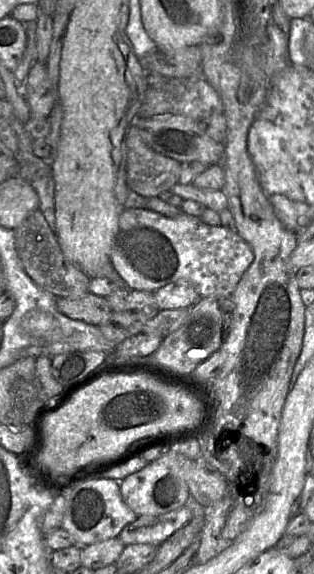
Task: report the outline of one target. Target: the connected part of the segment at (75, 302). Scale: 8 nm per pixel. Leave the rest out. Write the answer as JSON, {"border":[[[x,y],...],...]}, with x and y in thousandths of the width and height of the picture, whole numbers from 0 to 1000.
{"border":[[[287,509],[245,521],[182,519],[178,530],[204,549],[290,566],[334,564],[360,545],[334,517]]]}

